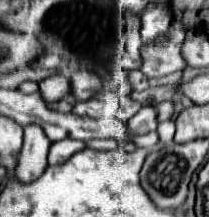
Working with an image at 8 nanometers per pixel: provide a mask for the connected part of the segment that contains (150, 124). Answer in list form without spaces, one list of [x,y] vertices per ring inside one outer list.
[[[151,105],[143,107],[127,125],[129,125],[129,131],[137,133],[137,135],[155,131],[157,129],[157,111],[155,111],[155,107],[151,107]]]

